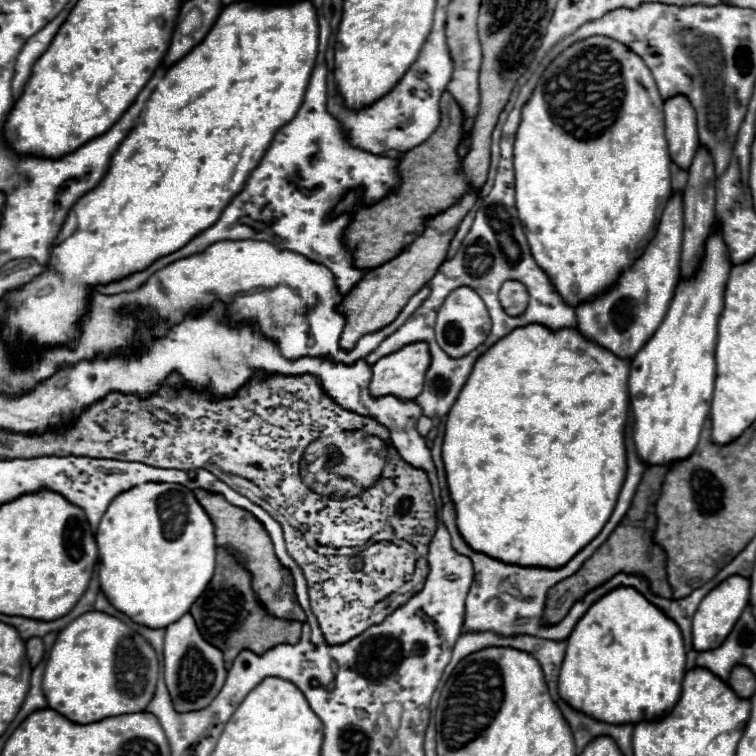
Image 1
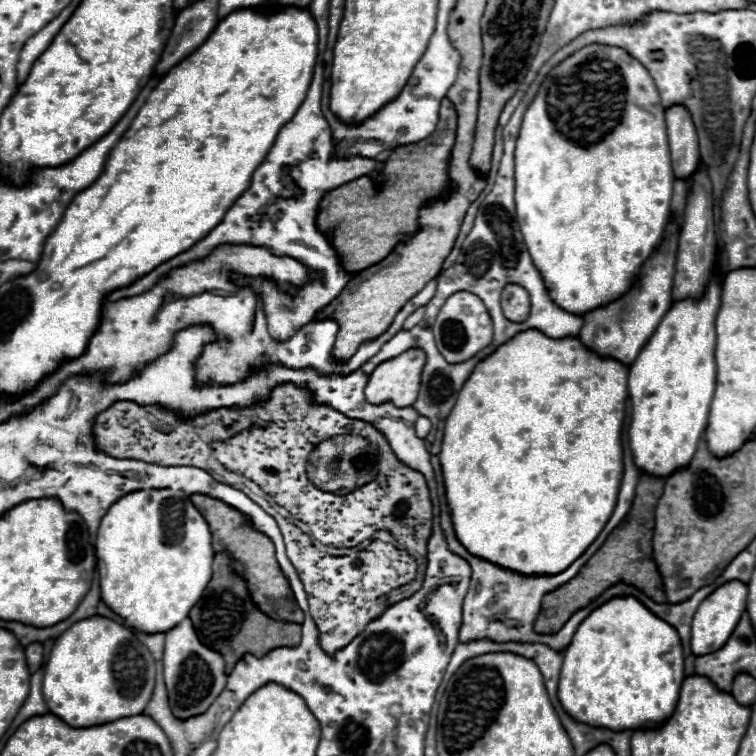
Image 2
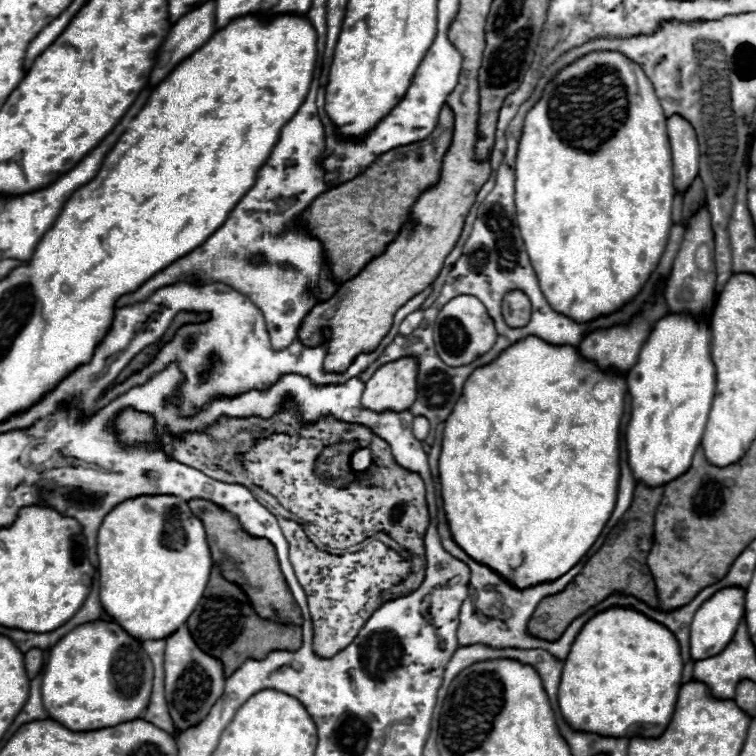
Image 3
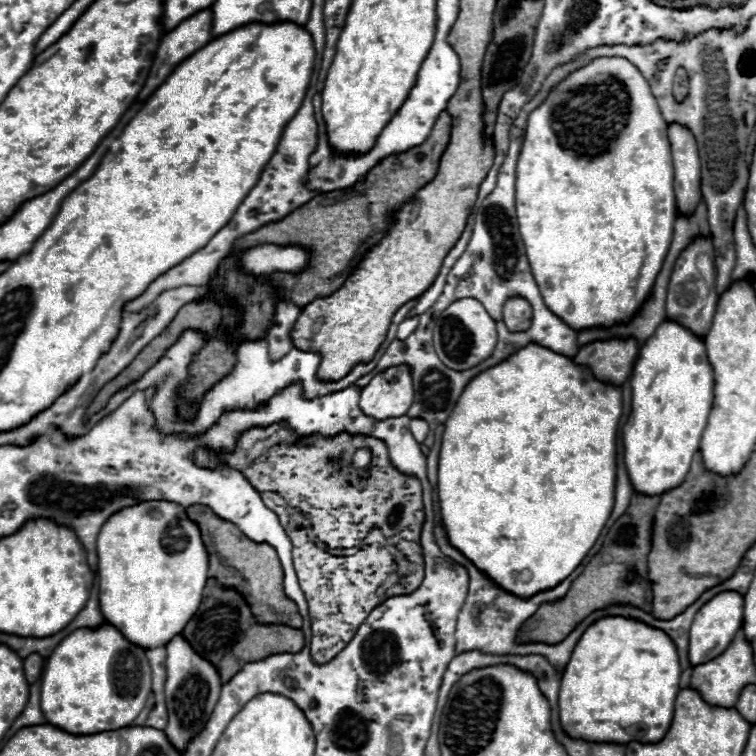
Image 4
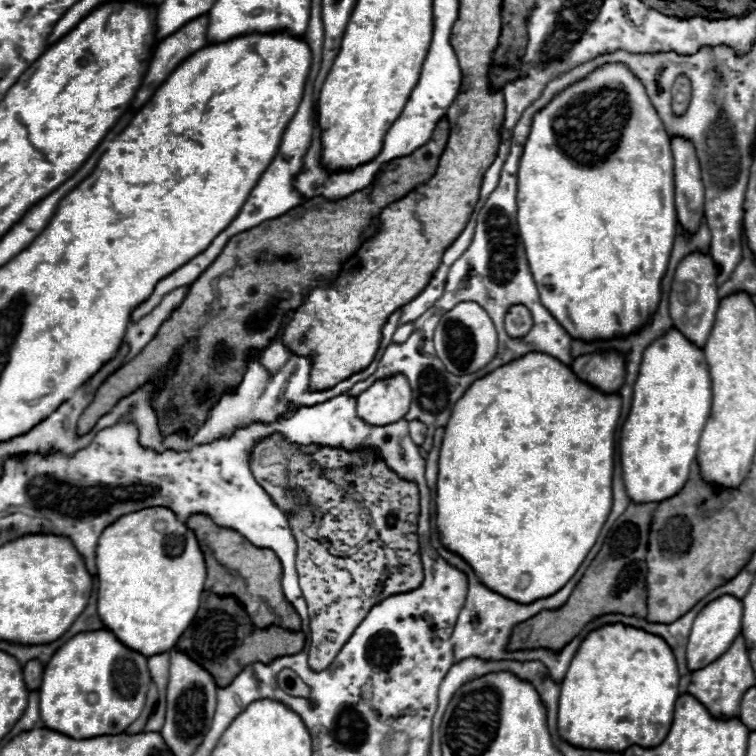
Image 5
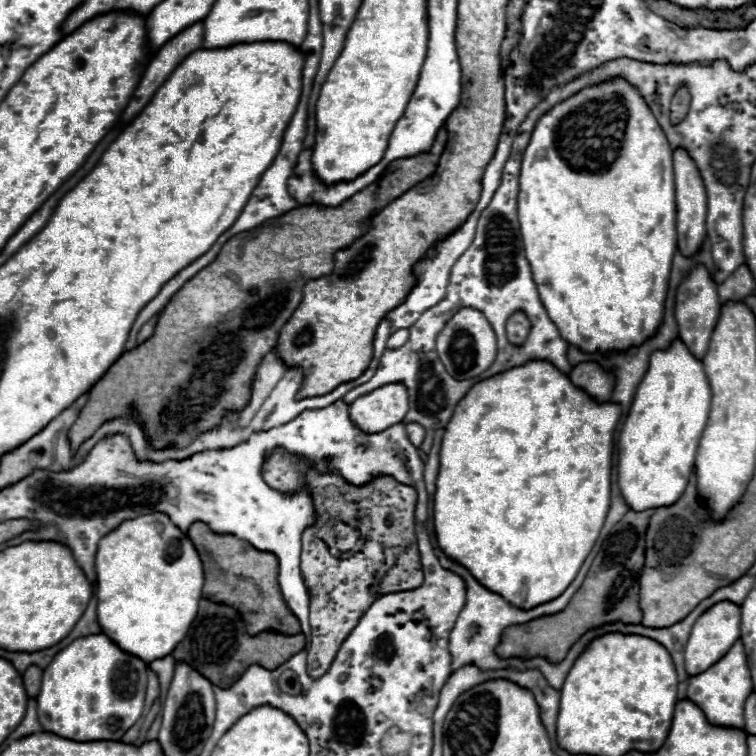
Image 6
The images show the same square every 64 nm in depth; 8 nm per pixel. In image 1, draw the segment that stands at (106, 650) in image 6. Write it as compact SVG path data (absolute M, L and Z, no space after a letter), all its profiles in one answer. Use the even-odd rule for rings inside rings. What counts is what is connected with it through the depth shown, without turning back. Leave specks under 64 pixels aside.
M92 610L58 632L45 659L42 688L48 708L76 724L90 724L106 716L144 712L154 698L158 674L158 656L136 630L106 612Z

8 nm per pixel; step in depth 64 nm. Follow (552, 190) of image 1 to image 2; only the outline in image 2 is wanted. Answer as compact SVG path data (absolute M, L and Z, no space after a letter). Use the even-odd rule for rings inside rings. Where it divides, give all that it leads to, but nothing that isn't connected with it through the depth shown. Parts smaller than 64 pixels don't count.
M588 44L568 58L564 58L560 64L556 64L544 82L538 88L538 94L534 96L532 104L524 112L516 150L514 150L514 168L516 168L516 214L520 228L524 232L524 240L528 244L528 252L544 276L544 282L548 284L548 292L552 300L560 304L560 308L568 312L588 312L592 308L598 308L600 304L608 304L608 300L614 300L620 292L628 290L628 284L632 284L636 272L640 270L640 264L652 254L656 244L660 244L664 224L668 222L670 214L670 200L672 200L672 162L670 162L670 148L668 148L668 136L666 136L666 122L664 122L664 106L660 102L656 84L650 76L650 72L626 50L618 46L606 46L606 44Z

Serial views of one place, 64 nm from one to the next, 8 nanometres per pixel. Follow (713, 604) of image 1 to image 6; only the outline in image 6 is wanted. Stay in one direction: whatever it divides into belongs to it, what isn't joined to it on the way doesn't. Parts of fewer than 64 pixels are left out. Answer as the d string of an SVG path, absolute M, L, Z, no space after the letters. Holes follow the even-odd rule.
M724 600L724 602L714 604L712 608L708 608L696 620L696 624L690 632L688 644L684 648L684 666L686 666L688 676L696 676L696 674L708 670L712 664L716 664L732 648L732 644L740 638L740 616L742 616L740 606L730 602L730 600Z

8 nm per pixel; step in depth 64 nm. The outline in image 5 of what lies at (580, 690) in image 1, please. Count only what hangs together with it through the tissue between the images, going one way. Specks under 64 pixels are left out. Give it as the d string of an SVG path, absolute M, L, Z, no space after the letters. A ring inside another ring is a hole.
M604 624L592 630L574 654L568 672L560 684L560 704L558 704L558 728L560 736L570 744L588 744L588 748L622 748L632 744L650 748L662 744L666 738L674 702L678 698L678 664L672 648L664 638L624 626L624 624Z

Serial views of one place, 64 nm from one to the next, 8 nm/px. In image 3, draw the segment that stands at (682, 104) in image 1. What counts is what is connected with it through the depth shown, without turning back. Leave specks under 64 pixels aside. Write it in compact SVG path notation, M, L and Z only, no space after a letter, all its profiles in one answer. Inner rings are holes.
M682 116L668 118L668 138L672 148L672 162L674 162L674 180L678 190L686 190L688 184L698 176L698 138L688 120Z

